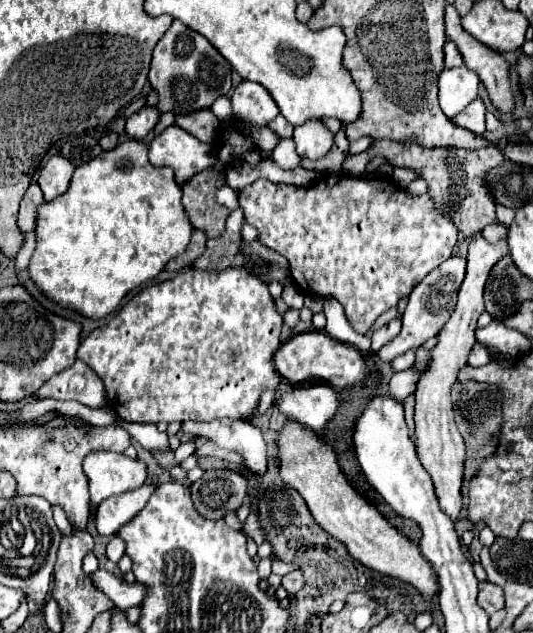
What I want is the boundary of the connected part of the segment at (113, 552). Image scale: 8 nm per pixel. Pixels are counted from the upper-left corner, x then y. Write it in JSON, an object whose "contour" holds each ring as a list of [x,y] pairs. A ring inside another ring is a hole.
{"contour":[[[113,537],[113,539],[109,541],[109,545],[107,545],[107,557],[109,557],[111,561],[115,561],[115,563],[123,557],[123,541],[121,541],[119,537]]]}

